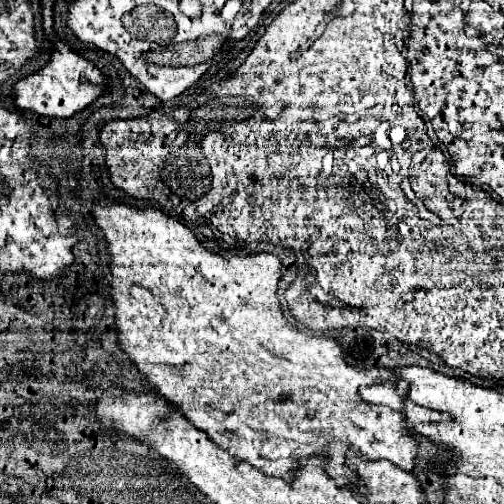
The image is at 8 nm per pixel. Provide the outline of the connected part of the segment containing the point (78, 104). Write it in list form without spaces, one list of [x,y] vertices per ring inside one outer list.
[[[60,41],[55,42],[52,62],[48,62],[42,70],[22,78],[14,88],[16,106],[22,110],[32,110],[50,118],[70,118],[76,112],[88,108],[96,98],[100,98],[108,90],[108,78],[86,58],[70,52],[70,47]]]

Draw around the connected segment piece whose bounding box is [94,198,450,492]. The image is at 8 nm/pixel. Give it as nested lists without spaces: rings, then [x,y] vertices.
[[[100,198],[96,210],[94,210],[94,220],[100,226],[100,230],[104,232],[106,240],[108,240],[108,252],[112,256],[112,264],[110,264],[110,272],[112,272],[112,300],[116,306],[116,326],[118,326],[118,342],[120,348],[128,354],[128,358],[138,366],[138,370],[142,370],[142,374],[148,378],[148,382],[152,382],[160,394],[164,394],[170,402],[178,404],[184,412],[184,416],[202,432],[206,432],[220,448],[230,450],[236,458],[242,458],[244,462],[250,462],[252,466],[256,466],[258,470],[262,470],[264,474],[270,476],[278,476],[284,478],[286,482],[292,480],[292,476],[306,466],[308,456],[322,456],[326,458],[324,462],[324,470],[326,474],[338,484],[338,486],[356,486],[362,492],[366,490],[366,484],[358,478],[358,474],[354,470],[350,470],[346,466],[346,450],[354,450],[354,454],[360,460],[390,460],[394,464],[398,464],[402,470],[412,472],[416,466],[416,458],[418,458],[418,442],[414,438],[414,426],[420,422],[448,422],[450,416],[444,412],[436,412],[424,406],[414,404],[408,398],[408,382],[406,380],[396,380],[396,388],[400,390],[400,396],[404,400],[404,412],[396,412],[396,410],[388,410],[388,406],[376,406],[370,404],[366,400],[362,400],[358,388],[362,386],[372,386],[376,382],[386,382],[388,376],[392,374],[392,368],[382,368],[382,366],[372,366],[372,368],[354,368],[350,364],[346,364],[344,356],[342,356],[342,346],[338,340],[322,334],[322,336],[310,336],[306,332],[300,332],[298,328],[292,328],[292,324],[284,318],[282,308],[280,308],[280,300],[278,300],[278,282],[282,276],[282,262],[278,260],[278,256],[268,254],[268,252],[260,252],[260,254],[250,254],[250,256],[220,256],[210,252],[208,248],[204,248],[196,236],[192,234],[190,228],[182,226],[178,220],[166,216],[164,212],[156,210],[156,208],[146,208],[146,210],[138,210],[138,208],[130,208],[126,204],[118,204],[106,198]]]

